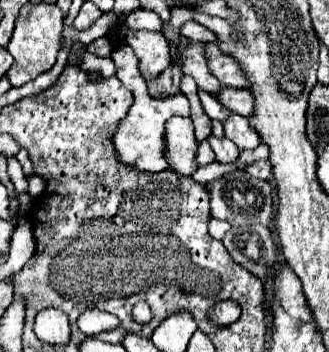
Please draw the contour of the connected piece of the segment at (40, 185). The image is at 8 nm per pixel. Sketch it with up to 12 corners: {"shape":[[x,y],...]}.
{"shape":[[34,174],[27,178],[28,193],[37,198],[42,196],[46,182]]}

